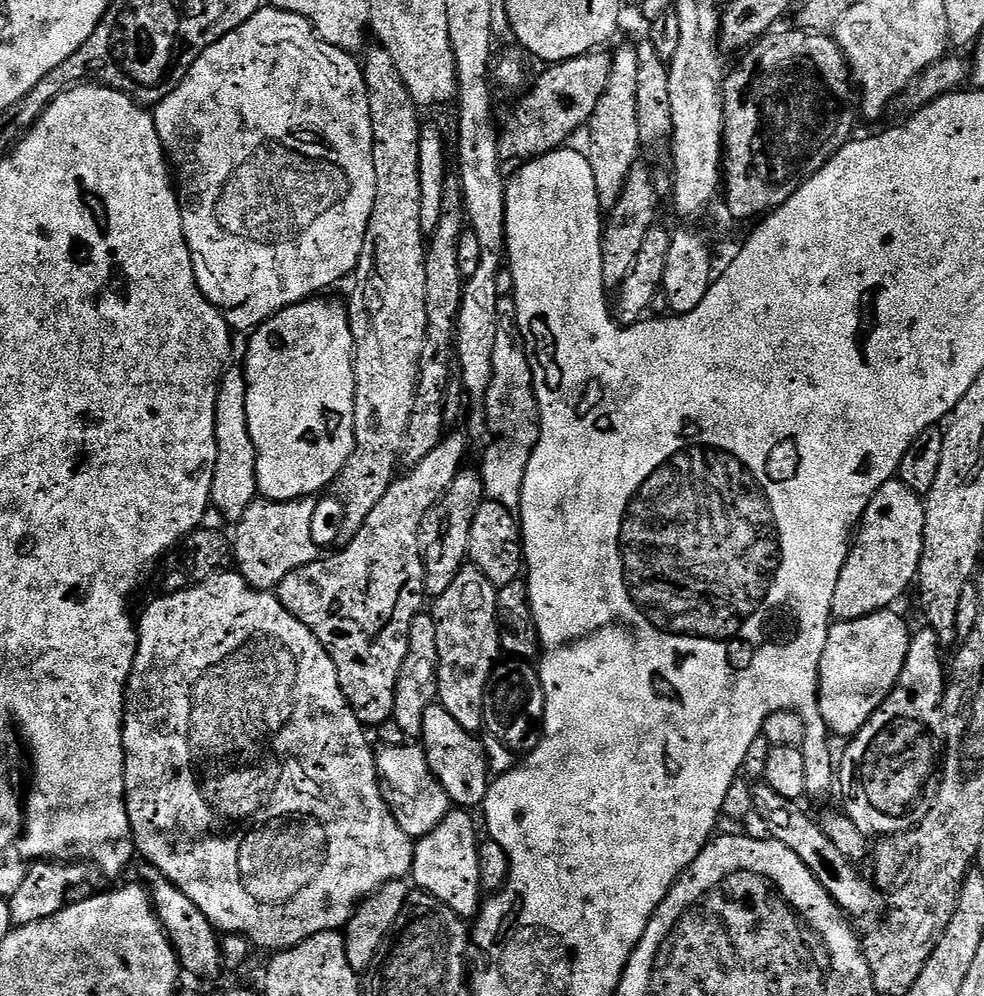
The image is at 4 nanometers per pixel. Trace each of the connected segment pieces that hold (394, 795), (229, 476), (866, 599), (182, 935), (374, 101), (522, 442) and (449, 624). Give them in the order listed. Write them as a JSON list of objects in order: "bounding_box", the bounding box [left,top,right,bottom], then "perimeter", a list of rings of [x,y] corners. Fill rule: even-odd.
[{"bounding_box":[376,746,450,840],"perimeter":[[[388,746],[376,752],[376,775],[380,779],[385,800],[394,807],[396,821],[413,840],[420,839],[450,811],[450,801],[446,790],[442,790],[439,779],[433,776],[428,765],[428,756],[423,747]]]},{"bounding_box":[212,362,257,522],"perimeter":[[[232,362],[225,367],[220,383],[214,392],[214,455],[217,466],[212,470],[213,509],[217,508],[229,522],[235,522],[246,514],[246,510],[257,499],[256,486],[256,451],[254,442],[248,433],[246,422],[246,382],[244,381],[244,365]]]},{"bounding_box":[832,482,924,620],"perimeter":[[[892,482],[881,486],[864,512],[863,527],[859,529],[864,541],[851,545],[848,561],[842,566],[842,574],[834,590],[832,614],[836,620],[857,620],[875,612],[891,609],[895,605],[892,603],[911,584],[913,587],[917,579],[924,549],[924,509],[918,506],[917,493],[904,490],[900,496],[900,516],[895,516],[892,512],[883,512],[880,507],[887,502],[888,496],[895,494],[895,487],[897,488],[897,485]],[[899,532],[900,537],[892,540]]]},{"bounding_box":[143,866,220,976],"perimeter":[[[151,866],[145,867],[143,883],[146,885],[151,897],[152,904],[156,908],[156,917],[168,934],[168,940],[176,952],[176,959],[185,973],[192,976],[216,976],[220,972],[220,940],[217,929],[212,923],[182,894],[182,890],[174,887],[158,869]]]},{"bounding_box":[334,47,428,538],"perimeter":[[[369,47],[362,56],[364,84],[368,87],[368,117],[372,120],[372,171],[376,173],[376,194],[371,201],[370,222],[360,261],[356,263],[352,297],[346,300],[348,321],[352,331],[352,347],[356,362],[356,401],[354,402],[354,438],[356,445],[344,469],[334,481],[334,489],[344,503],[344,521],[340,532],[344,538],[355,536],[366,522],[370,510],[378,506],[382,494],[392,485],[397,475],[396,464],[401,455],[407,423],[414,410],[416,386],[420,379],[420,355],[428,329],[426,310],[426,235],[419,222],[421,213],[421,187],[419,186],[419,136],[422,127],[421,113],[412,103],[410,94],[394,66],[394,58],[386,49]]]},{"bounding_box":[480,335,540,513],"perimeter":[[[515,335],[512,336],[500,336],[494,346],[492,383],[482,405],[491,442],[484,454],[480,473],[485,499],[500,503],[509,511],[517,513],[520,509],[526,468],[540,440],[540,407],[537,405],[532,367],[529,365],[524,343]]]},{"bounding_box":[430,566,502,730],"perimeter":[[[465,566],[454,578],[454,582],[450,582],[446,594],[435,597],[433,604],[436,605],[430,609],[430,615],[436,623],[438,634],[438,666],[436,667],[438,702],[450,714],[450,718],[454,718],[454,722],[458,722],[469,730],[475,729],[475,724],[483,725],[486,682],[502,656],[500,624],[496,610],[497,591],[497,587],[492,585],[490,579],[486,578],[479,569],[475,566]]]}]

